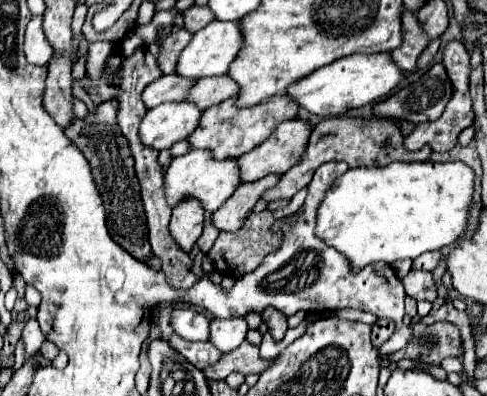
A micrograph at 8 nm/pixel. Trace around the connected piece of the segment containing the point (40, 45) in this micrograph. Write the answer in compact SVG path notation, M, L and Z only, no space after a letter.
M31 17L25 31L25 55L33 65L45 65L53 57L53 49L43 33L43 17Z

